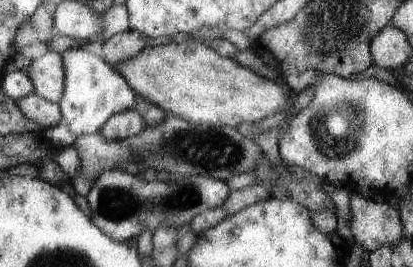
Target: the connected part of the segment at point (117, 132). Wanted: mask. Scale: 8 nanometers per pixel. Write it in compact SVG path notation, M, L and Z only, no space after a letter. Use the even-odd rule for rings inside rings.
M137 109L122 111L121 114L112 115L99 128L99 133L112 142L116 140L124 140L137 135L143 131L145 125L140 118Z

